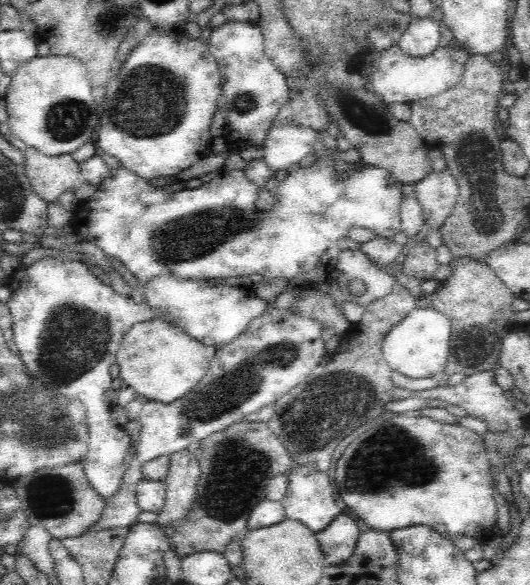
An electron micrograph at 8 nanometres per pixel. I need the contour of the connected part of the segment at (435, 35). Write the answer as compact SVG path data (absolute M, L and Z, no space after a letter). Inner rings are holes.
M432 17L414 18L397 43L404 54L412 57L427 56L444 43L440 34L440 23Z

